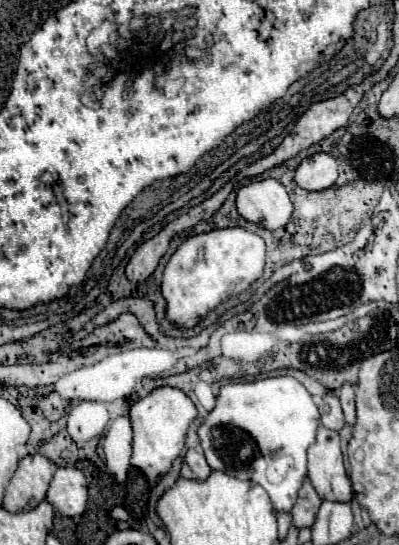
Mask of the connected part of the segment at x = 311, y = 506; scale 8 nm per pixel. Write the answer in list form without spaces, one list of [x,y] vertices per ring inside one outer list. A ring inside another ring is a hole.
[[[304,479],[300,491],[298,491],[298,499],[292,507],[292,525],[296,527],[310,527],[314,517],[316,517],[316,511],[320,507],[320,497],[314,495],[312,499],[306,495],[306,493],[314,493],[314,487],[308,479]]]

